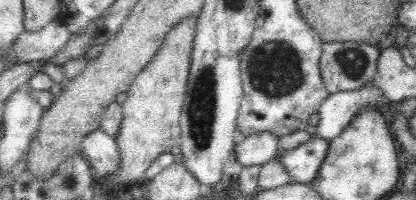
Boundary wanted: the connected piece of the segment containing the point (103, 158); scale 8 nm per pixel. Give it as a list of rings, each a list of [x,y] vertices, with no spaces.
[[[101,127],[83,137],[80,153],[89,162],[96,178],[111,176],[119,168],[121,157],[115,137],[105,133]]]

